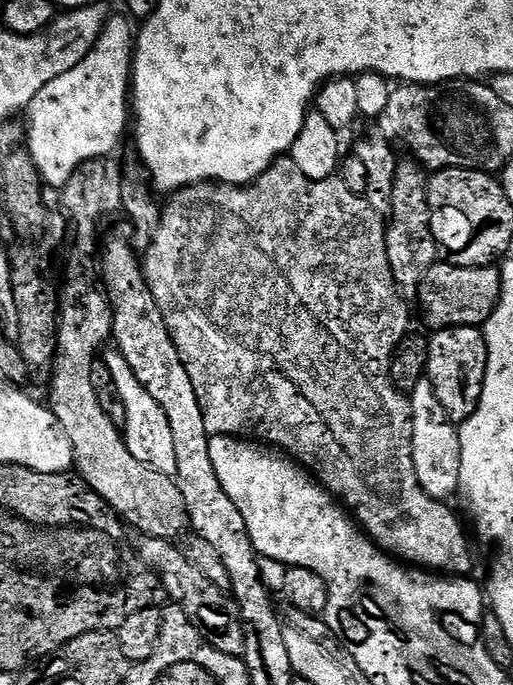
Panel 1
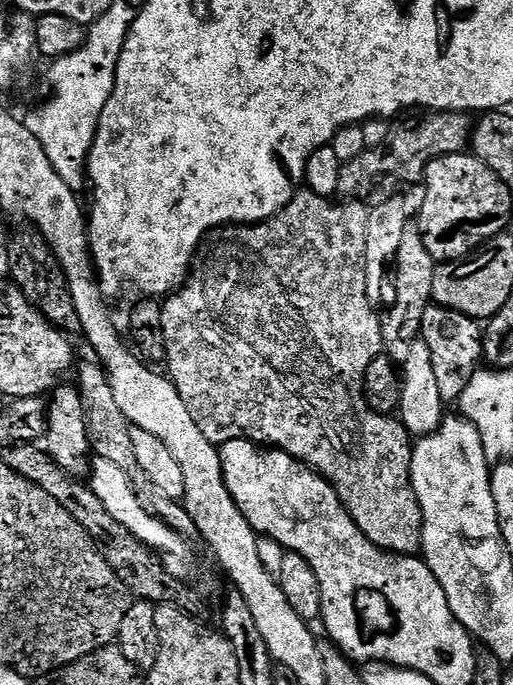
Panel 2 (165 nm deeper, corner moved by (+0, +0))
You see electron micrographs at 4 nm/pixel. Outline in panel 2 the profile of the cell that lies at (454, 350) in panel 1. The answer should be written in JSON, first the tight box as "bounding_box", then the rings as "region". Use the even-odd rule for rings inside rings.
{"bounding_box":[420,303,484,402],"region":[[[431,303],[426,314],[422,314],[420,340],[430,348],[441,398],[445,402],[459,401],[466,386],[470,386],[470,378],[474,378],[482,364],[484,346],[481,325],[466,314],[458,314],[458,310],[442,308],[439,304]]]}

